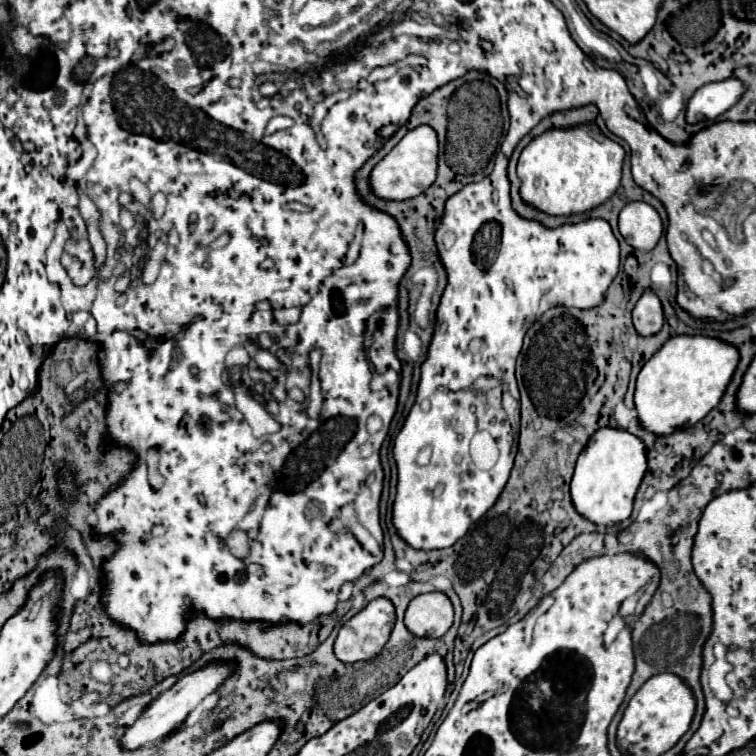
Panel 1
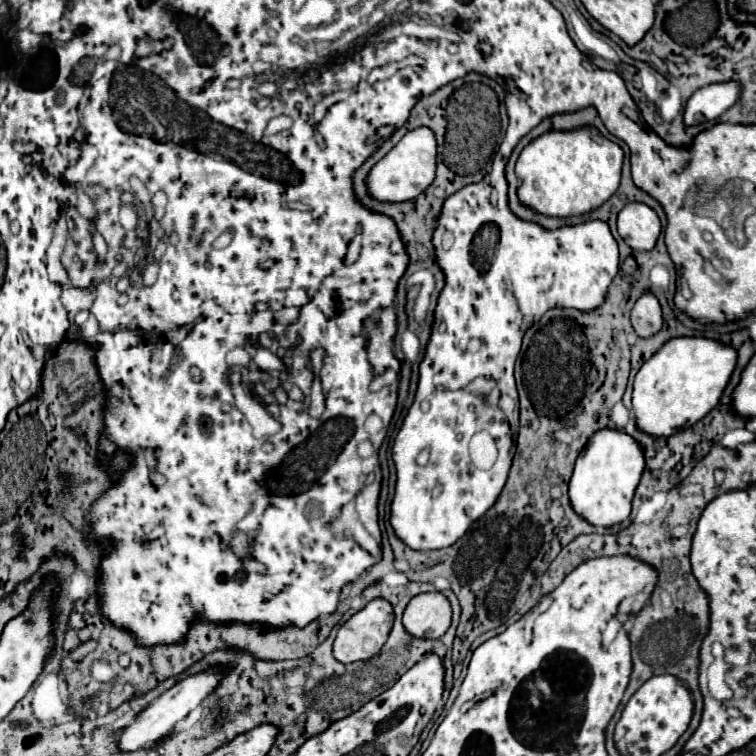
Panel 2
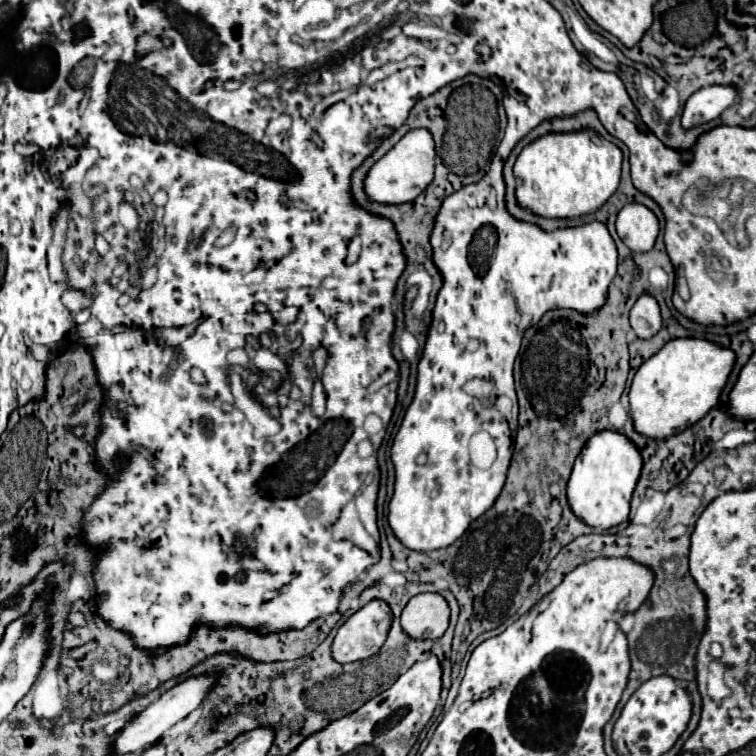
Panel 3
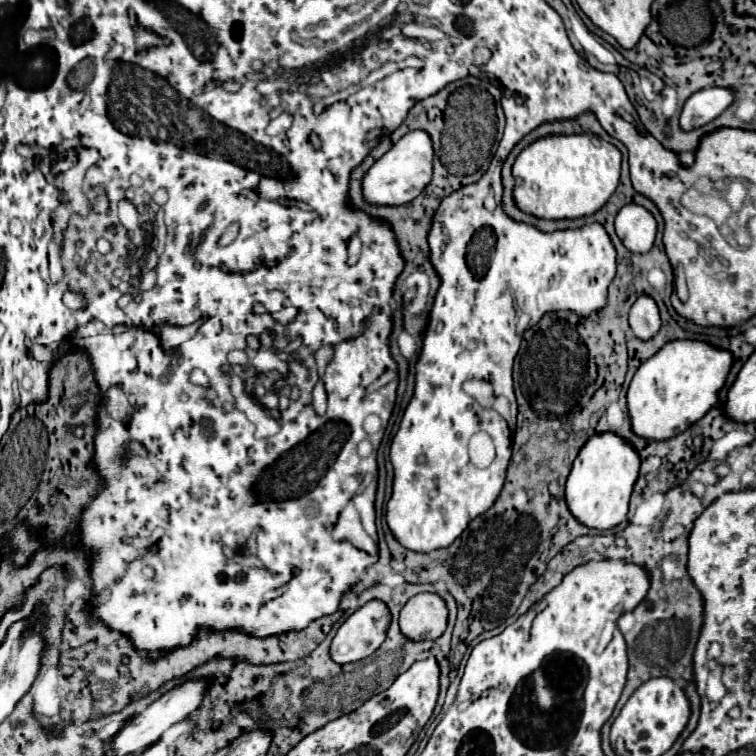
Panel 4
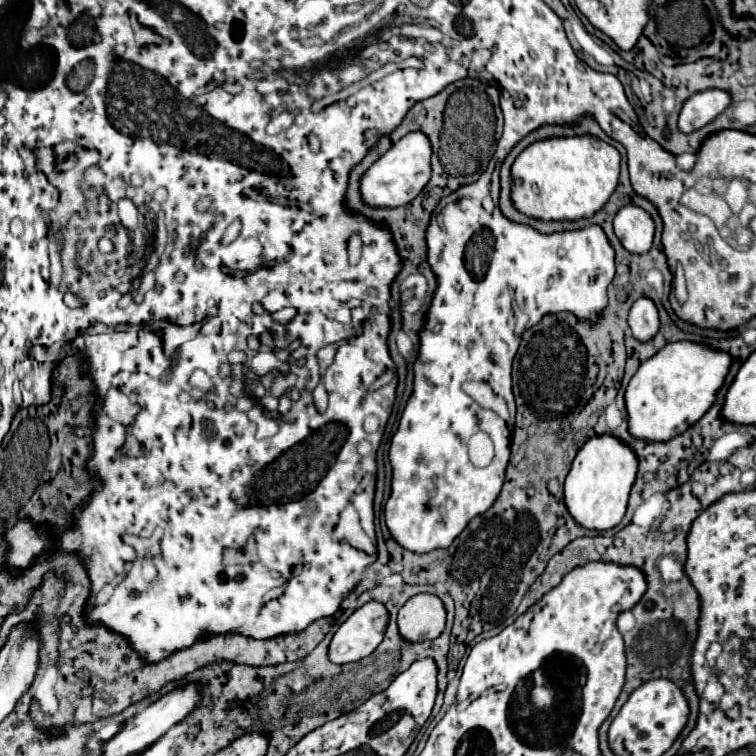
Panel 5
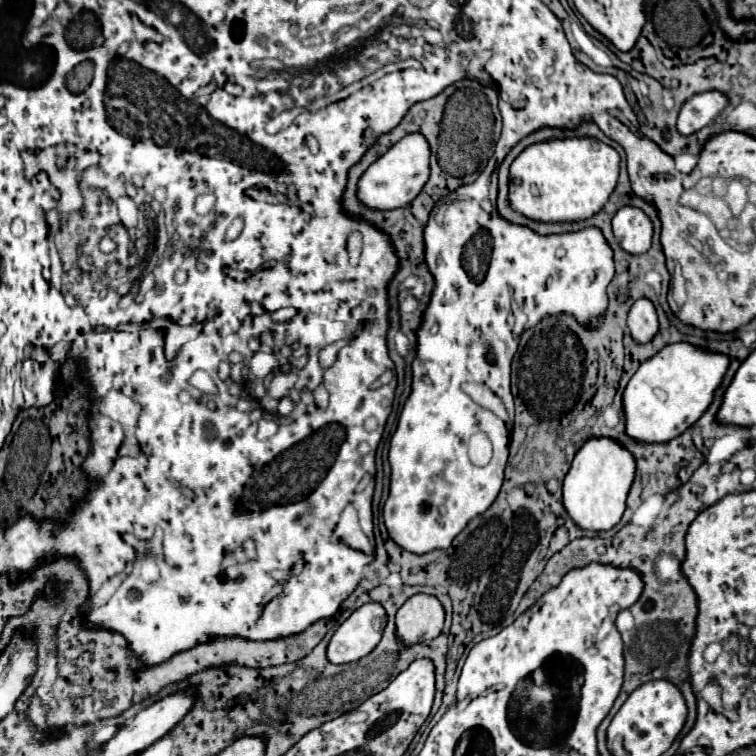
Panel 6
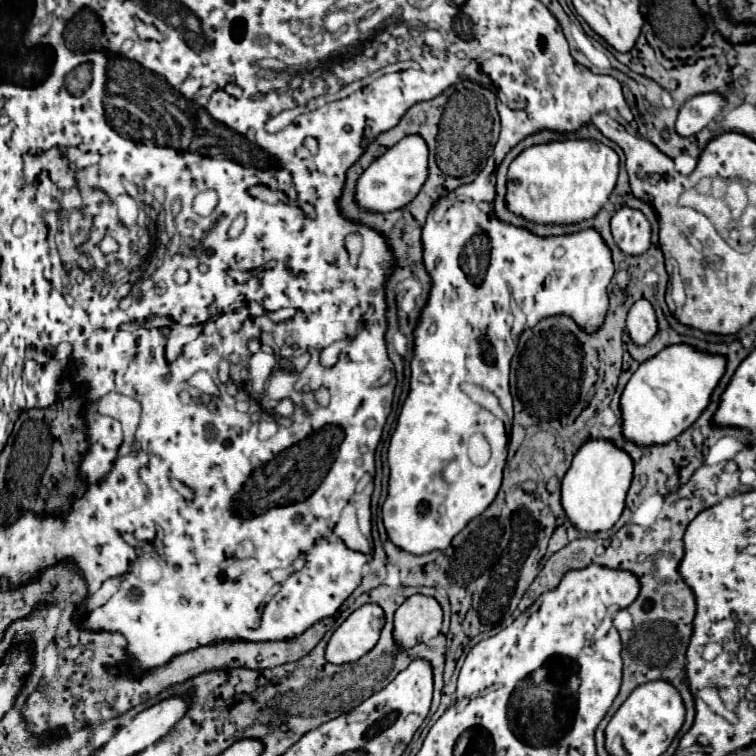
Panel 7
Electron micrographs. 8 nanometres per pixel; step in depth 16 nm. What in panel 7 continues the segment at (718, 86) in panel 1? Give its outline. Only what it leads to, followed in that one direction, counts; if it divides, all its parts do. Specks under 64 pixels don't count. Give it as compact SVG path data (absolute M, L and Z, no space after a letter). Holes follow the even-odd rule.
M720 92L696 94L684 102L676 120L676 132L680 136L692 136L708 126L726 106L726 98Z

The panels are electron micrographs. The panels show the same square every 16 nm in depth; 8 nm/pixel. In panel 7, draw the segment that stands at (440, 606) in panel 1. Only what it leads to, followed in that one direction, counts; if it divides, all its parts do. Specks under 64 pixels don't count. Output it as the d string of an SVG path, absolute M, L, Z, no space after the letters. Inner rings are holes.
M410 596L394 616L394 636L402 648L432 640L442 630L442 606L436 598Z

